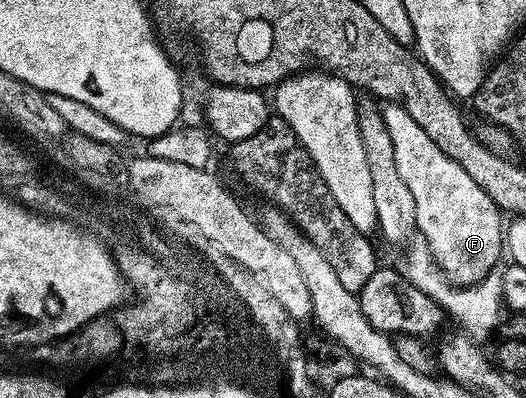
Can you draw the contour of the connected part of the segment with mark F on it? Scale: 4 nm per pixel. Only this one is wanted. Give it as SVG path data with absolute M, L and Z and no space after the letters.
M389 105L384 108L383 114L387 133L391 135L391 141L395 145L395 161L399 161L399 173L403 181L407 181L407 189L411 189L411 197L415 197L418 232L427 241L432 259L445 271L454 288L476 287L477 284L485 282L494 274L493 270L496 269L497 262L501 259L501 251L503 255L503 248L507 243L503 223L501 227L503 212L464 169L440 151L439 146L427 137L427 133L407 113L407 109Z

